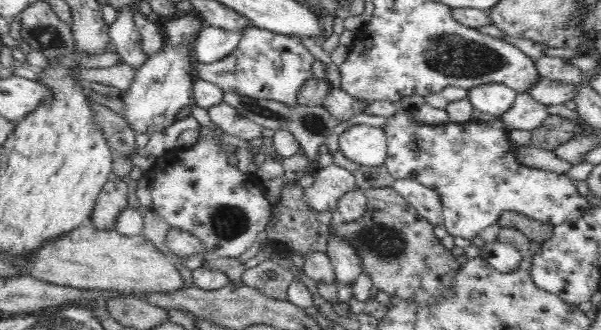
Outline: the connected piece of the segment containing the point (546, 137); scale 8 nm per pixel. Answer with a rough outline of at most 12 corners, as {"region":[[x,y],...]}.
{"region":[[548,116],[532,130],[532,146],[556,152],[570,142],[574,122]]}

